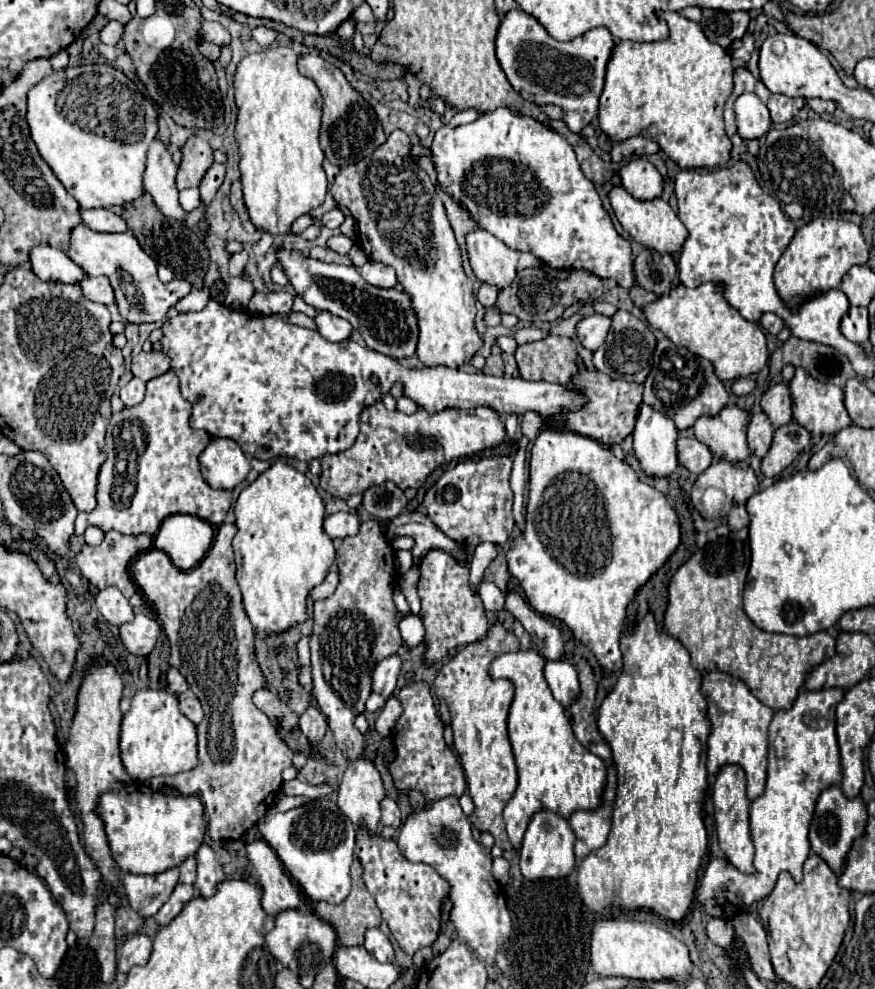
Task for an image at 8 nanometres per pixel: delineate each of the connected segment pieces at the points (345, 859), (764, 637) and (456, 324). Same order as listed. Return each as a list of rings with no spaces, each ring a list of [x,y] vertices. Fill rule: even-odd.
[[[315,799],[285,813],[269,809],[265,819],[257,823],[257,829],[309,899],[341,903],[349,895],[349,867],[353,861],[355,827],[337,803],[329,799]]]
[[[747,529],[731,531],[727,537],[719,537],[693,553],[669,583],[665,629],[685,645],[693,665],[701,673],[719,669],[735,675],[773,711],[789,709],[809,669],[835,655],[835,637],[827,631],[795,637],[759,629],[743,611],[743,587],[749,563]]]
[[[395,129],[387,141],[375,149],[371,157],[361,159],[355,165],[347,165],[339,171],[331,185],[331,195],[339,205],[345,205],[351,215],[357,221],[357,245],[365,251],[369,261],[379,261],[385,265],[391,265],[397,271],[397,281],[403,287],[403,293],[409,295],[411,307],[417,317],[419,325],[419,343],[417,343],[417,357],[425,367],[459,367],[467,363],[473,353],[481,347],[481,337],[475,331],[475,295],[473,285],[469,277],[463,273],[461,267],[461,255],[459,245],[455,241],[451,223],[445,215],[443,201],[435,197],[435,185],[427,177],[427,173],[417,163],[407,163],[405,157],[411,155],[411,141],[407,133],[401,129]],[[413,199],[413,205],[399,207],[399,201]],[[429,199],[427,205],[421,205],[421,201]]]

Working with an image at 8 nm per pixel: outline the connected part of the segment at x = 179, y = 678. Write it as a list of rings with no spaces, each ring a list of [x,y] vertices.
[[[175,667],[169,669],[169,673],[167,673],[167,681],[169,681],[169,691],[175,693],[175,695],[187,691],[187,687],[189,687],[187,681],[185,681],[185,677],[183,677]]]

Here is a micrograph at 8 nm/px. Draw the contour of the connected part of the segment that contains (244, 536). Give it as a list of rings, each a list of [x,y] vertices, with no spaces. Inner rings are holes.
[[[275,461],[267,471],[263,471],[249,487],[245,487],[235,503],[235,525],[237,535],[233,539],[235,563],[237,563],[237,581],[243,593],[243,605],[249,621],[261,637],[271,633],[287,631],[291,625],[305,621],[307,605],[305,599],[309,591],[319,585],[329,567],[335,561],[335,547],[331,537],[323,529],[325,505],[313,481],[301,471],[289,467],[283,461]]]

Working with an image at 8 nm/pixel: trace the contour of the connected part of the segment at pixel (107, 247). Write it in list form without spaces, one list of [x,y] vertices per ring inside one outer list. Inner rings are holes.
[[[79,225],[71,231],[71,247],[67,255],[87,273],[87,275],[105,275],[111,281],[115,291],[115,303],[121,317],[127,323],[155,323],[163,321],[167,311],[183,299],[189,291],[189,283],[181,283],[181,279],[173,279],[171,283],[161,283],[157,277],[157,263],[141,249],[137,239],[125,233],[95,233],[85,225]]]

